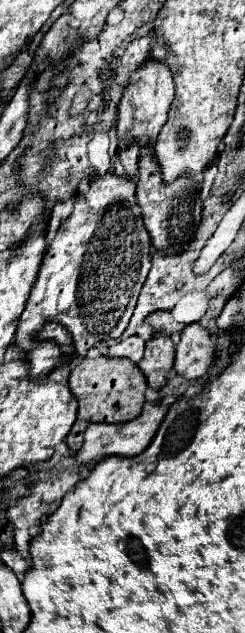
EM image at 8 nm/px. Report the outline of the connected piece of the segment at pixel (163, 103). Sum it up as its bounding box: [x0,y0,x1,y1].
[117,56,175,146]

